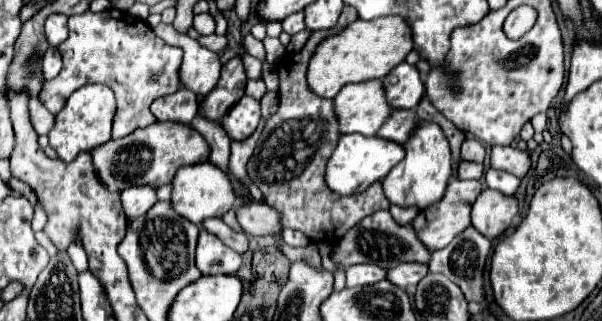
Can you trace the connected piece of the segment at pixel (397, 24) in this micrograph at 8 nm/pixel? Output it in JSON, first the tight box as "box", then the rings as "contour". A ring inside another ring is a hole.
{"box":[307,16,413,98],"contour":[[[399,16],[355,20],[341,34],[335,34],[315,48],[307,66],[307,86],[323,98],[335,98],[343,84],[385,78],[413,50],[413,38],[407,22]]]}

